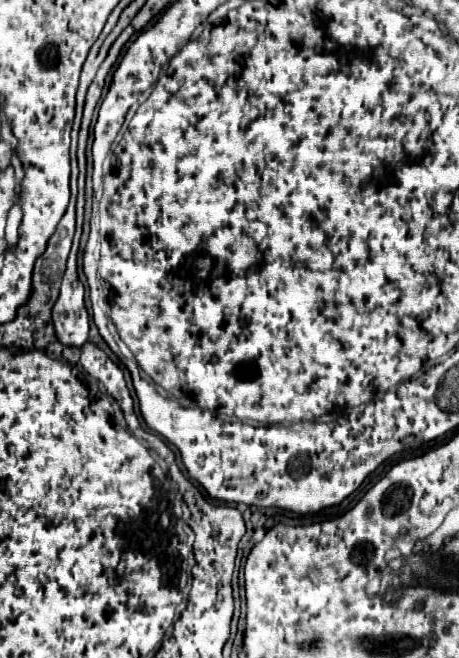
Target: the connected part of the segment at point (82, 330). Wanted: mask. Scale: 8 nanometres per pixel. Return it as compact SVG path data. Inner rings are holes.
M71 252L61 282L61 294L53 306L57 340L65 346L83 346L89 338L89 314L83 302L83 292L85 288L77 276L75 254Z

